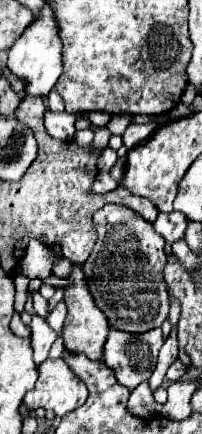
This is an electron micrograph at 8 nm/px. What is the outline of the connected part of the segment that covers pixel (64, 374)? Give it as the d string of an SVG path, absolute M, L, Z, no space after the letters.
M45 360L39 366L39 380L31 392L25 394L23 404L27 410L53 410L55 416L63 418L67 412L79 408L87 400L87 388L73 374L73 370L61 360Z

